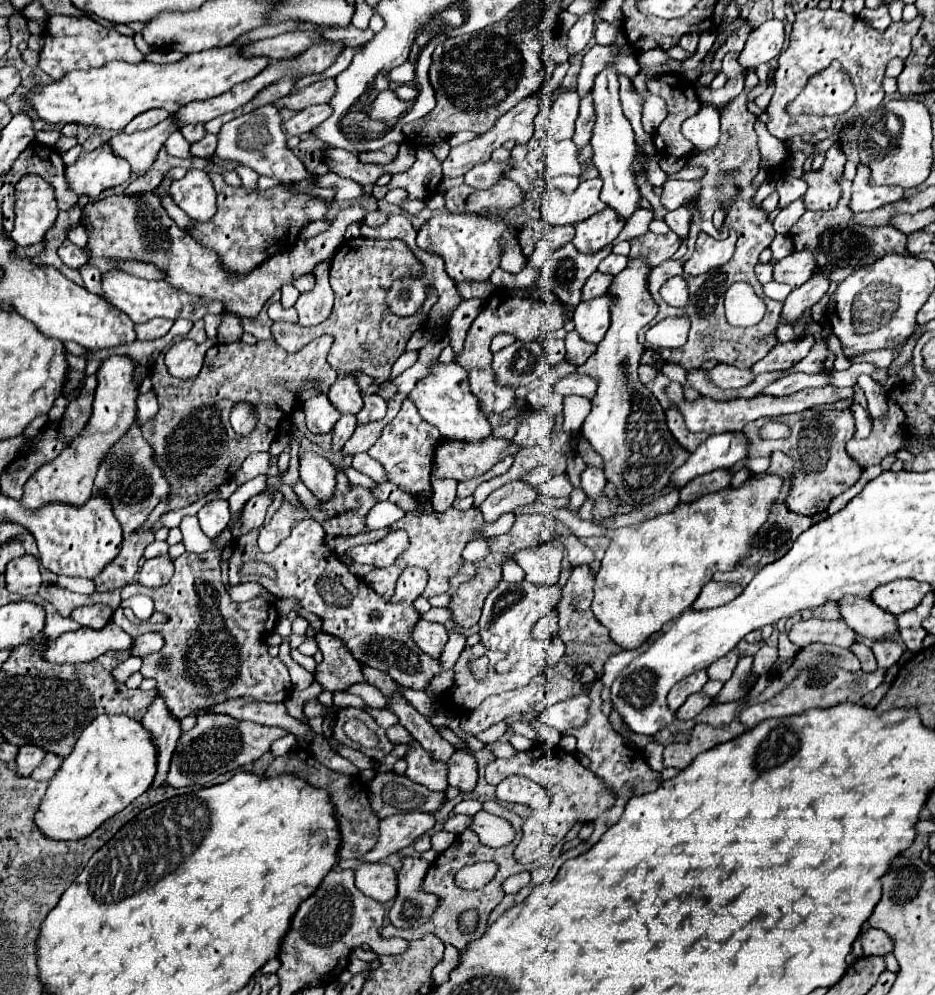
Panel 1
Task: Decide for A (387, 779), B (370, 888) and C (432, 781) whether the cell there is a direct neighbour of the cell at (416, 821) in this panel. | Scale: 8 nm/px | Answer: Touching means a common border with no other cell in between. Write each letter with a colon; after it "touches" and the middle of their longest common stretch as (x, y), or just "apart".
A: touches (408, 811)
B: touches (371, 861)
C: apart

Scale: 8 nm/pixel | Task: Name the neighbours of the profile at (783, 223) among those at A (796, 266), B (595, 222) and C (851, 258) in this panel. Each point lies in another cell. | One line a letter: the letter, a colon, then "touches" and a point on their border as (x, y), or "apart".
A: apart
B: apart
C: touches (795, 222)

